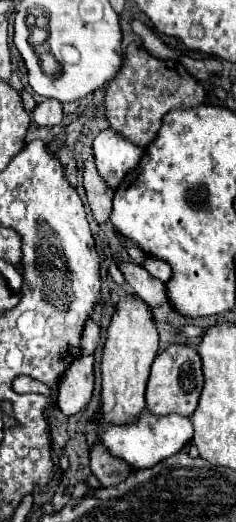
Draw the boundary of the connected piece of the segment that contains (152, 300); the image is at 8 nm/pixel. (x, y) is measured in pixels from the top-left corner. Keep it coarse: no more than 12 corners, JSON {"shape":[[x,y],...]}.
{"shape":[[118,260],[122,276],[148,306],[168,302],[164,282],[144,266]]}

